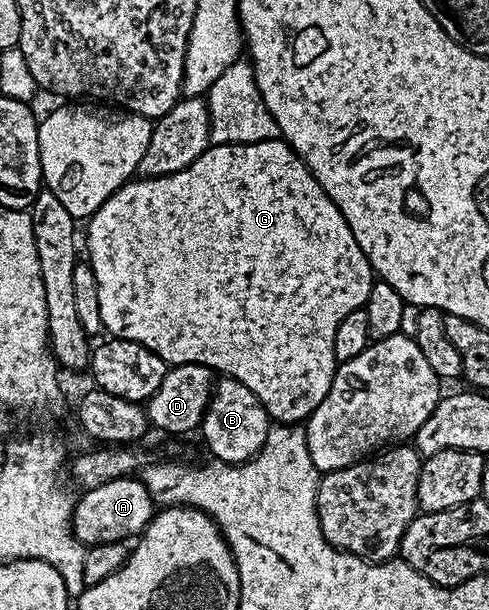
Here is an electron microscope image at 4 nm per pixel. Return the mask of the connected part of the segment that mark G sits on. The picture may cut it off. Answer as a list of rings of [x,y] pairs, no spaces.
[[[278,138],[256,143],[217,143],[208,146],[207,151],[193,161],[193,165],[177,173],[152,179],[135,177],[124,183],[97,208],[86,227],[86,258],[97,277],[97,301],[101,301],[101,321],[103,331],[108,336],[137,341],[145,345],[145,349],[157,353],[157,357],[169,365],[180,367],[186,363],[196,363],[211,368],[212,372],[222,373],[228,379],[236,379],[255,394],[275,423],[299,425],[311,418],[331,388],[331,342],[333,337],[337,337],[337,325],[341,325],[349,313],[360,310],[366,304],[373,272],[366,253],[361,245],[357,245],[357,237],[353,237],[345,217],[288,143]]]

